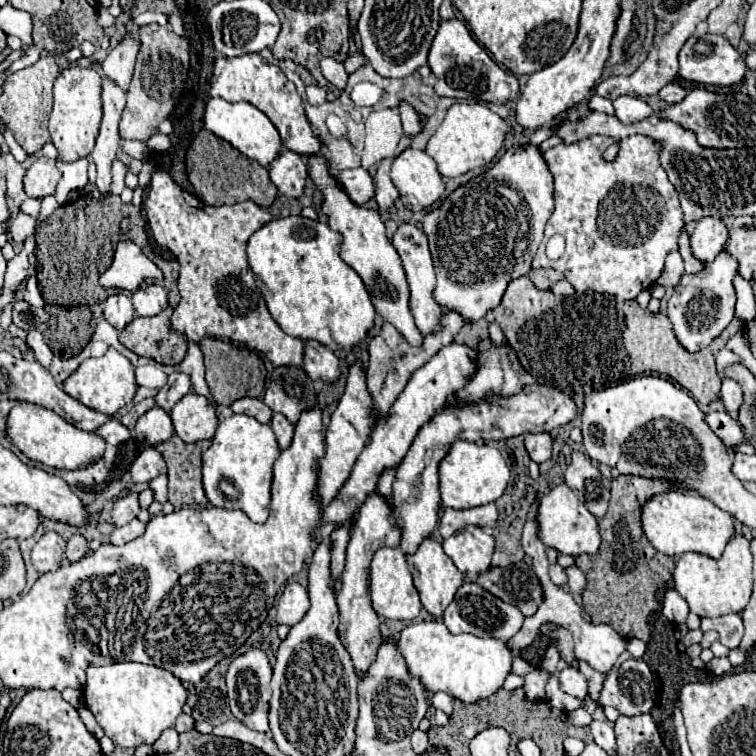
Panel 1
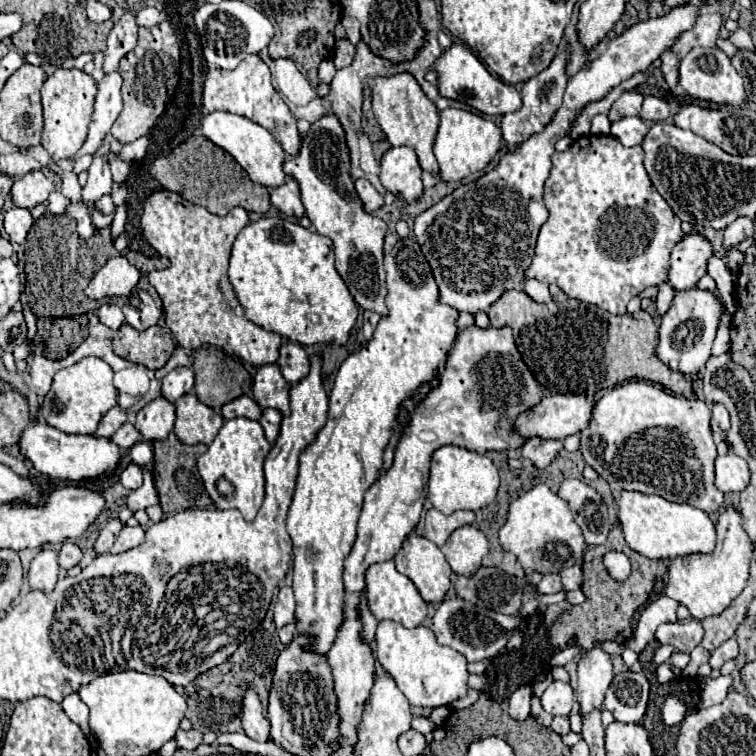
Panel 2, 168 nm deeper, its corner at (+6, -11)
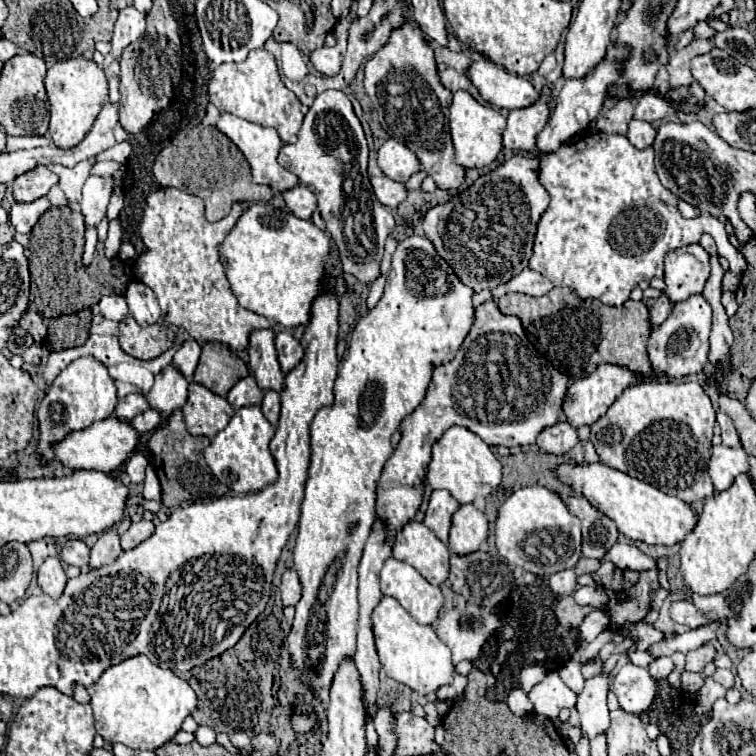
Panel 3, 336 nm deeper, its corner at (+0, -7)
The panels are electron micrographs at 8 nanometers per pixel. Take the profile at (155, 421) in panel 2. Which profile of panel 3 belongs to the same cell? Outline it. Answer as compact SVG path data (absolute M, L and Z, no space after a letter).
M173 364L165 366L155 376L155 384L147 394L151 408L159 410L163 418L169 418L173 410L179 410L185 404L187 386L189 386L187 378Z

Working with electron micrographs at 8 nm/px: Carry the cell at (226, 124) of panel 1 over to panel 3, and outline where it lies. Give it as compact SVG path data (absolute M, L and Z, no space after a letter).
M223 114L221 120L217 122L217 128L231 140L239 146L239 150L243 152L243 156L247 158L249 166L251 166L251 174L253 174L253 180L257 184L267 184L271 186L273 190L279 190L279 192L285 192L285 190L291 190L299 184L299 178L295 174L291 174L289 170L285 170L279 162L277 162L277 154L283 146L279 134L275 128L265 128L265 126L259 126L259 124L253 124L253 122L247 122L243 118L237 118L233 114Z

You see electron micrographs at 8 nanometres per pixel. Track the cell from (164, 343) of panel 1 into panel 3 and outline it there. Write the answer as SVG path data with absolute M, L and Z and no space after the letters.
M133 316L119 322L119 344L121 348L139 360L153 360L173 346L175 334L165 324L139 326Z

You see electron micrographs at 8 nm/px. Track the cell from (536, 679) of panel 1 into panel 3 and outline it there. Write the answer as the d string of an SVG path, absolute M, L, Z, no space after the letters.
M519 688L511 690L511 694L507 696L507 706L511 708L511 712L513 712L515 716L527 716L527 714L533 712L533 704L529 702L527 692L523 692L523 690L519 690Z

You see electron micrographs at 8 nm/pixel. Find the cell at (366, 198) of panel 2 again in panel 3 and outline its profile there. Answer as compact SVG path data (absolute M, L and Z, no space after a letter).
M387 176L371 178L371 184L373 184L373 190L375 190L377 200L379 200L383 206L389 206L389 208L395 208L395 206L397 206L399 202L403 202L405 196L407 196L405 184L395 182L395 180L387 178Z

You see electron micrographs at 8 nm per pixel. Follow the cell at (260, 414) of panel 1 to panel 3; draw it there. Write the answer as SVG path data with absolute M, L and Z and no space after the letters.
M251 374L239 380L239 384L235 384L235 388L231 388L231 392L227 394L227 402L235 410L241 406L249 406L249 404L261 404L261 400L263 400L263 390L257 386Z

